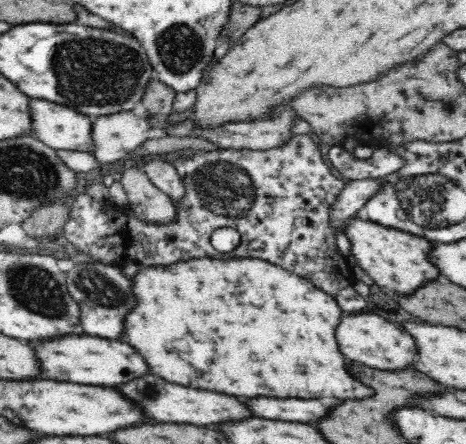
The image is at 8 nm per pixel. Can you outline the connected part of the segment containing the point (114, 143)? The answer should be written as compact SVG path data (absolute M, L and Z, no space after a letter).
M122 111L108 116L96 116L92 119L92 124L92 137L96 143L94 157L100 163L130 158L134 150L144 146L156 135L148 113L136 116L134 112Z

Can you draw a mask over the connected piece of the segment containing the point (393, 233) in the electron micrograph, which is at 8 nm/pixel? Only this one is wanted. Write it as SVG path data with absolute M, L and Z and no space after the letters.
M364 217L351 220L344 233L352 241L352 254L357 264L373 278L378 286L390 290L392 294L410 296L424 284L434 282L442 276L430 258L434 244L428 242L428 239L423 236L381 227L378 223Z

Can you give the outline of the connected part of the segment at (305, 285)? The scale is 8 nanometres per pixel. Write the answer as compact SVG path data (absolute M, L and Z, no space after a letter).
M234 258L234 260L192 260L188 264L176 264L172 268L150 268L141 266L140 271L134 276L136 284L136 294L140 298L140 306L130 314L128 318L128 336L126 340L148 360L152 370L160 374L164 380L174 382L174 384L184 384L190 388L198 390L212 390L220 394L230 394L230 396L246 396L246 398L340 398L340 400L364 400L374 396L374 388L366 386L364 382L356 380L354 374L350 372L348 358L340 352L338 338L336 338L336 328L340 320L344 318L344 310L338 306L336 298L326 294L324 290L318 288L310 279L298 276L282 267L274 266L269 262L252 258Z

